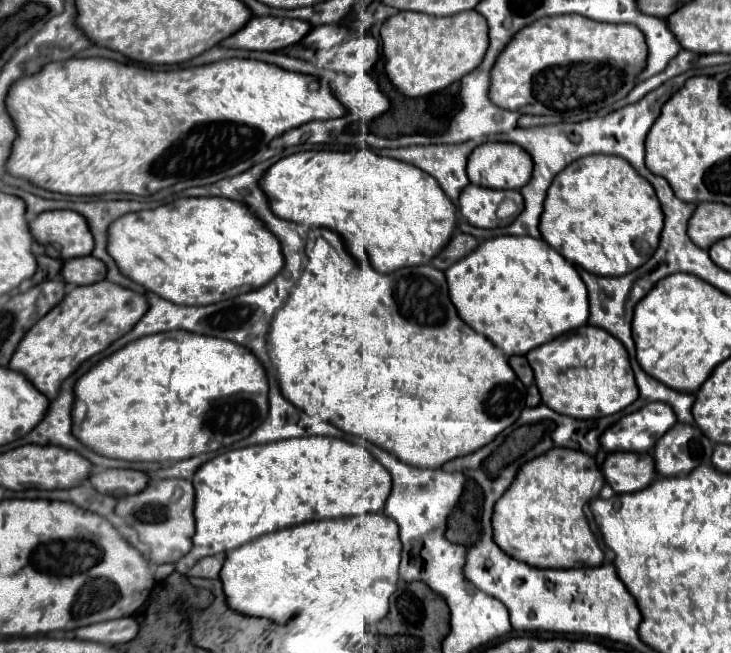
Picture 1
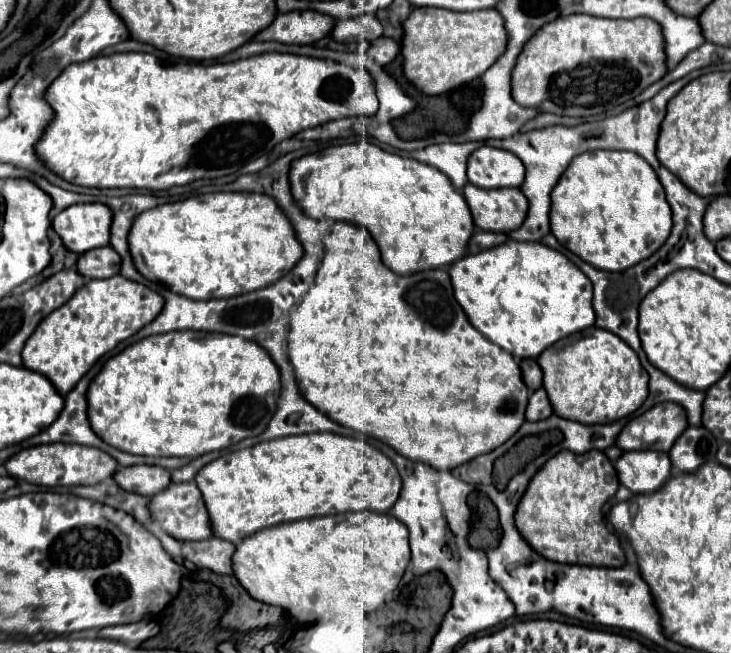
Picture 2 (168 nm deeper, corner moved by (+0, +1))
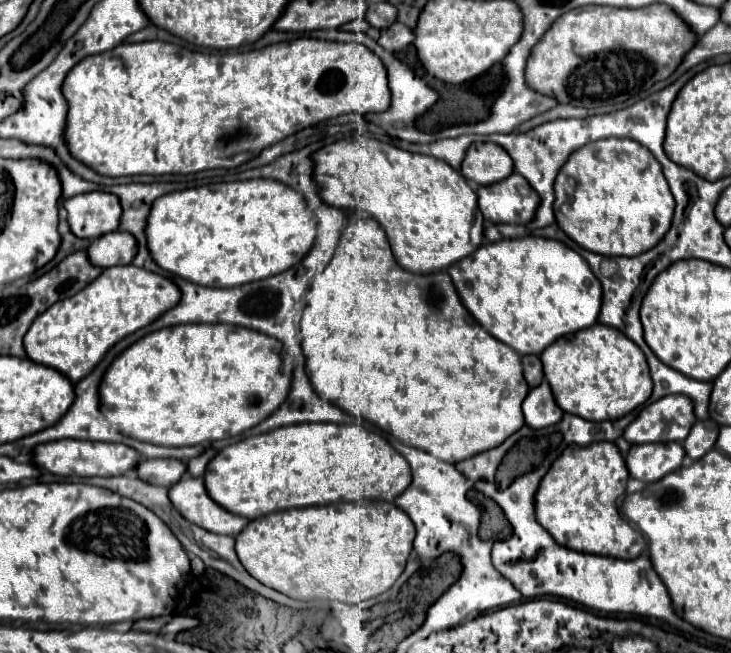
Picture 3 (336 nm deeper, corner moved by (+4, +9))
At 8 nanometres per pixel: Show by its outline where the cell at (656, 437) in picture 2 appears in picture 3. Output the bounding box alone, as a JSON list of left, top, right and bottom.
[623,395,695,443]

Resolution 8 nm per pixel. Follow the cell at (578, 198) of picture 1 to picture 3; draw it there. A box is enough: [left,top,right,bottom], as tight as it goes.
[555,139,673,257]

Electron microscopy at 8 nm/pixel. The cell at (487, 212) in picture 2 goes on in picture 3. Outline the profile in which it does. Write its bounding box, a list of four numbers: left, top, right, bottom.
[477,175,539,225]

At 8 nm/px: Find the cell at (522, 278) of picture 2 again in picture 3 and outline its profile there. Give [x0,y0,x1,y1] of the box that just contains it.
[447,235,601,355]

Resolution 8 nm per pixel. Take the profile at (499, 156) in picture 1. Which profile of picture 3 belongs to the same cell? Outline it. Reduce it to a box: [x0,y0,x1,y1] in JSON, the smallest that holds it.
[461,143,513,185]

